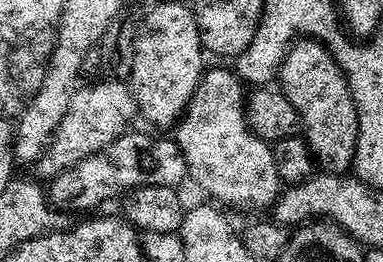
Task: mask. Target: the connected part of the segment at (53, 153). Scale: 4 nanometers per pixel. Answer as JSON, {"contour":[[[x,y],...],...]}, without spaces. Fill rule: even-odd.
{"contour":[[[102,79],[96,85],[80,84],[75,90],[73,99],[69,99],[69,107],[51,137],[51,141],[43,148],[43,154],[33,162],[34,176],[39,179],[50,179],[61,175],[69,167],[81,163],[89,155],[101,151],[101,147],[109,147],[113,139],[128,132],[131,120],[137,117],[134,96],[130,84],[123,79]]]}

